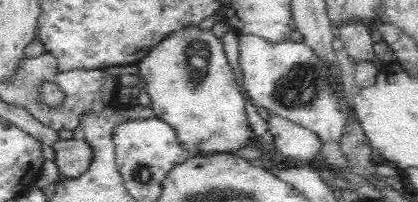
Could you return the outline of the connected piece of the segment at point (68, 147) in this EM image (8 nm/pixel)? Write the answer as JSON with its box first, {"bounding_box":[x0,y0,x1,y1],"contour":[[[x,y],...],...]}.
{"bounding_box":[52,139,95,178],"contour":[[[85,139],[58,140],[52,148],[62,178],[81,176],[95,158],[95,149]]]}

